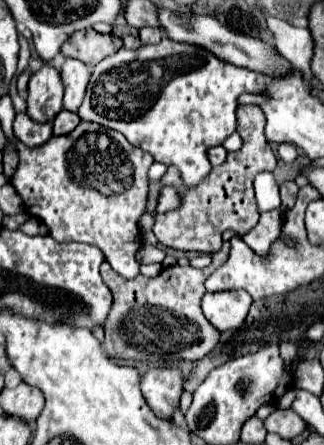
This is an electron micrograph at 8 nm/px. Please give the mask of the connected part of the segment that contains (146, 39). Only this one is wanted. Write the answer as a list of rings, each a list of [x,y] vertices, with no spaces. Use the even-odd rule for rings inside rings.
[[[141,27],[139,29],[139,39],[143,45],[147,43],[159,43],[161,41],[161,29],[155,29],[155,27]]]

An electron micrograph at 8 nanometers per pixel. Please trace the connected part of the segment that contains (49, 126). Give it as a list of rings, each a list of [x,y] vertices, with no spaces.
[[[17,113],[13,123],[13,133],[19,137],[27,147],[43,145],[53,135],[53,123],[35,123],[27,113]]]

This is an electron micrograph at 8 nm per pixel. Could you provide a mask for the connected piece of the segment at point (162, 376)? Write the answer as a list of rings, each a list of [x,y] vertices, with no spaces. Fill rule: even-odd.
[[[151,367],[141,381],[141,391],[153,413],[167,419],[179,405],[183,371],[179,371],[179,367]]]

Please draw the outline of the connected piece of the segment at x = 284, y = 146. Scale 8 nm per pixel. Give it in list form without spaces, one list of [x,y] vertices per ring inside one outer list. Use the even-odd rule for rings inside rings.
[[[282,143],[278,147],[278,157],[285,163],[292,163],[298,156],[298,150],[289,143]]]

